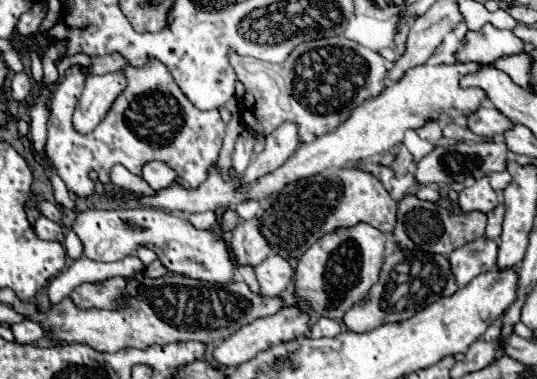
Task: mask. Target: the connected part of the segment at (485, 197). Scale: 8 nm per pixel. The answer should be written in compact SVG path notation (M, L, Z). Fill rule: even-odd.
M482 178L478 180L474 186L470 188L464 188L458 196L458 206L464 214L468 212L492 212L496 206L498 206L498 200L496 200L496 192L492 190L488 178Z

